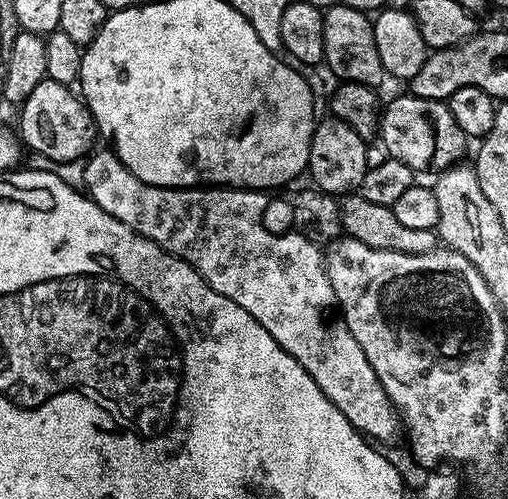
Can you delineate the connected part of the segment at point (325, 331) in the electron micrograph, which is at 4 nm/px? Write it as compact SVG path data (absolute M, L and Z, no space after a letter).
M94 149L84 159L84 162L86 161L85 167L81 170L81 178L85 181L86 186L84 186L84 189L87 191L91 201L99 204L99 208L103 208L103 212L107 212L107 216L115 216L115 220L123 220L123 224L127 224L127 228L131 228L135 232L147 236L155 244L159 244L165 249L166 254L173 254L176 258L182 258L187 264L191 264L191 268L195 268L199 272L199 276L203 276L203 280L207 280L207 284L211 288L215 288L215 292L227 296L227 300L235 300L235 304L239 304L239 308L243 308L246 312L251 312L251 316L255 316L255 320L259 320L259 324L263 324L263 328L267 328L267 332L271 332L271 336L275 336L277 343L288 354L295 356L295 360L299 360L299 364L303 364L303 368L313 377L315 384L319 384L319 388L323 388L327 400L331 400L331 404L335 404L335 408L339 408L339 412L343 412L343 416L347 416L347 420L351 420L351 424L360 434L364 434L366 438L372 440L374 443L382 444L381 442L391 441L397 433L402 433L403 423L401 416L398 414L396 407L393 406L393 402L387 396L387 392L383 388L379 376L375 374L375 368L371 366L371 360L367 360L367 356L363 354L363 348L359 346L359 340L352 335L348 327L345 326L344 321L328 322L325 319L329 314L329 309L335 306L335 297L333 295L331 280L329 279L329 271L325 269L326 255L323 253L320 245L317 245L311 239L305 238L304 234L300 232L290 232L285 235L269 232L264 224L264 214L266 208L268 208L270 199L262 191L242 190L228 186L211 186L208 184L198 184L184 188L147 184L143 180L139 180L139 176L132 174L119 160L119 156L113 153L112 149L104 149Z

